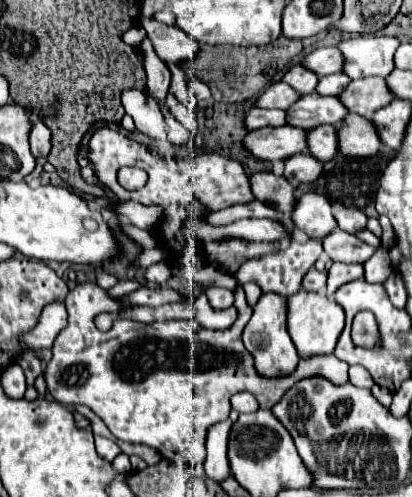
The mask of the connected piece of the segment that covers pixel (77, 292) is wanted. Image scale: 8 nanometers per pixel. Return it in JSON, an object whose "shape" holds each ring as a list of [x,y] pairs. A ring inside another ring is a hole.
{"shape":[[[308,238],[306,242],[292,240],[286,250],[244,262],[234,274],[240,282],[234,300],[240,316],[228,330],[208,330],[196,320],[154,324],[116,320],[108,332],[100,332],[94,326],[94,316],[100,312],[118,312],[124,306],[94,282],[76,284],[66,296],[68,326],[56,336],[52,360],[44,370],[46,388],[60,404],[88,406],[122,442],[152,446],[166,460],[178,460],[178,454],[186,460],[202,460],[206,430],[210,424],[228,418],[232,394],[248,390],[256,396],[260,408],[272,408],[300,378],[320,374],[336,384],[348,382],[348,364],[334,354],[300,360],[290,376],[262,378],[242,344],[242,330],[252,316],[252,308],[246,306],[241,286],[255,282],[263,293],[292,296],[320,254],[320,240]]]}

